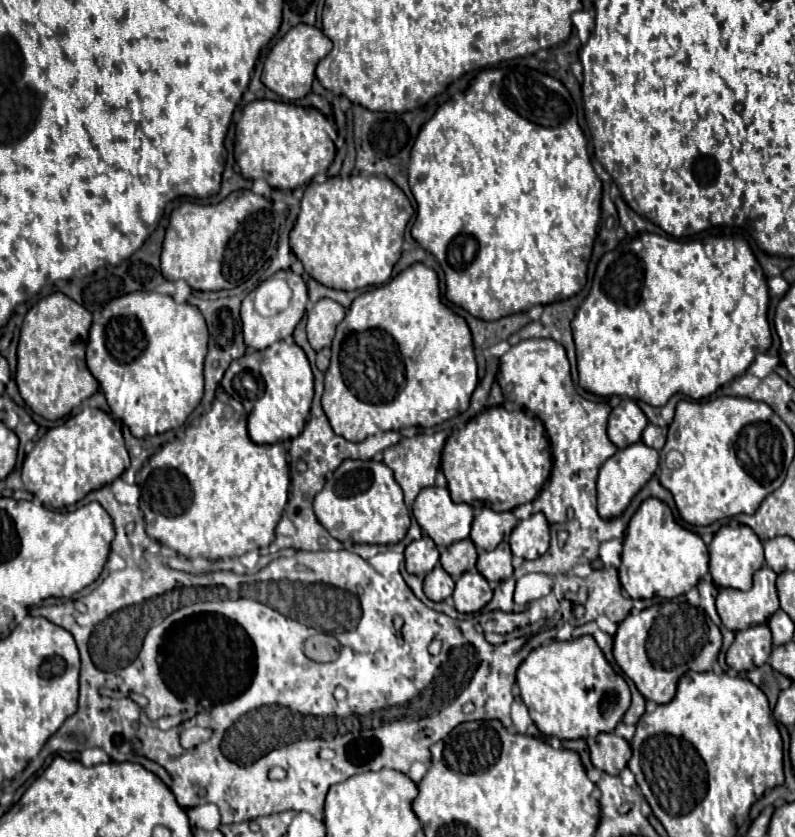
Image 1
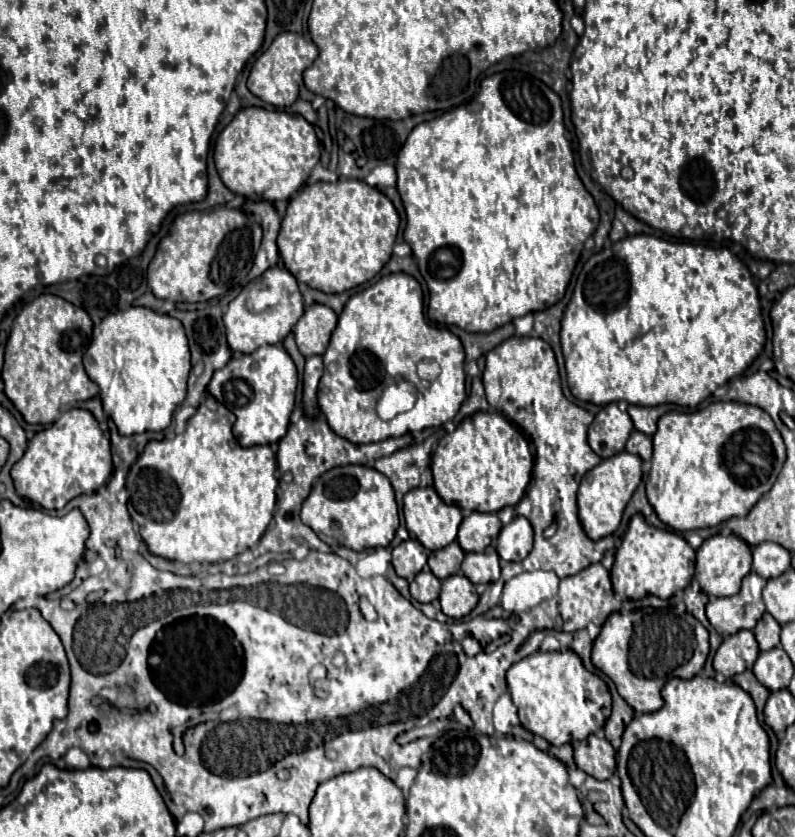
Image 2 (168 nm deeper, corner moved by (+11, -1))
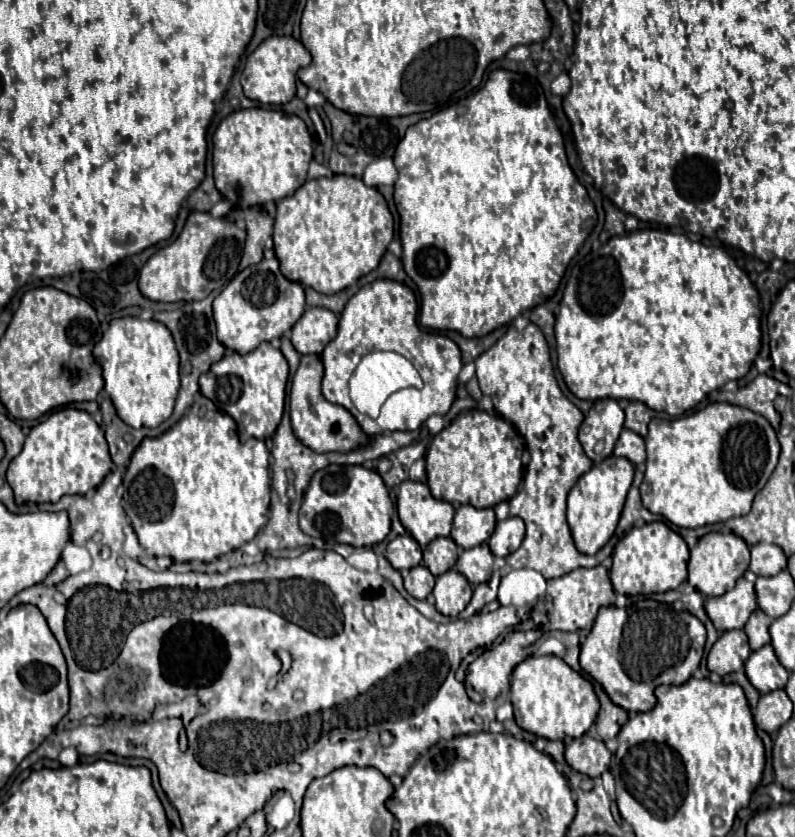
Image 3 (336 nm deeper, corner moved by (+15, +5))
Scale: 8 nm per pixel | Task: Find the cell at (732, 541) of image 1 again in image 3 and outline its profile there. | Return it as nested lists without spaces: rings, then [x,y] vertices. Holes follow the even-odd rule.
[[[709,532],[691,550],[687,582],[703,596],[721,596],[735,586],[737,578],[741,578],[747,568],[749,568],[749,548],[745,540],[741,540],[735,534]]]

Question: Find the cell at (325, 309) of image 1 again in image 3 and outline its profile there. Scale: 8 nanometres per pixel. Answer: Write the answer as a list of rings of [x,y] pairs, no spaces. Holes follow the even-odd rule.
[[[307,308],[291,330],[291,342],[299,354],[321,354],[337,336],[337,314],[327,308]]]

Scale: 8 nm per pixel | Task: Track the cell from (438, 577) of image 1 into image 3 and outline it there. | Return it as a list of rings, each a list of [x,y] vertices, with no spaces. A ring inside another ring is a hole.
[[[419,564],[417,568],[411,568],[405,574],[405,590],[413,598],[419,598],[419,600],[427,598],[433,590],[433,584],[435,584],[435,576],[423,564]]]

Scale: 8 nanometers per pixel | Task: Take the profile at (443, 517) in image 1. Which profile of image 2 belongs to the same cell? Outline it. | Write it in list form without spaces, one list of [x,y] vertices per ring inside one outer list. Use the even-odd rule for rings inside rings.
[[[413,488],[403,498],[403,516],[407,530],[427,548],[427,550],[439,550],[451,544],[457,538],[459,524],[463,520],[463,514],[457,506],[445,504],[439,494],[433,488]]]

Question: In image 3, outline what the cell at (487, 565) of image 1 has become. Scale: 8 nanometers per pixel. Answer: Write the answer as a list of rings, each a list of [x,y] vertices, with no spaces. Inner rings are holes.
[[[479,544],[477,548],[465,550],[457,564],[455,570],[461,572],[469,584],[481,584],[491,578],[491,568],[493,568],[493,554],[487,544]]]

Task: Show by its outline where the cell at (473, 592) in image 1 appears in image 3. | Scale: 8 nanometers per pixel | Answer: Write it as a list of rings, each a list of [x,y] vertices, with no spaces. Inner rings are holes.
[[[455,568],[437,576],[437,586],[433,588],[433,596],[435,592],[437,592],[437,612],[453,618],[459,616],[459,612],[463,612],[473,594],[465,576],[461,576],[461,572],[457,572]]]

